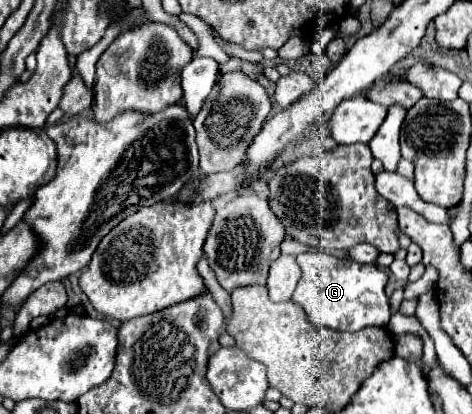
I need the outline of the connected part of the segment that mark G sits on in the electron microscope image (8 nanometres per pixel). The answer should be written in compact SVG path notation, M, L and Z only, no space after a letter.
M305 251L297 255L301 267L301 279L293 293L311 323L323 329L335 331L359 331L367 325L387 325L391 311L385 295L389 275L373 263L357 263L351 259L339 259L319 251Z

